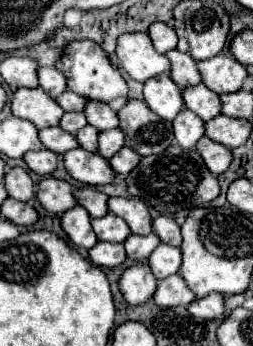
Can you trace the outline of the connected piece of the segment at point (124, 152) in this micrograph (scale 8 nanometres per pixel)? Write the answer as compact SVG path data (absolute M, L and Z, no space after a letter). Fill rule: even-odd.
M121 147L121 149L119 149L119 151L109 159L109 163L113 165L115 173L127 175L127 173L137 165L139 159L141 159L141 155L133 153L133 149L129 149L129 147Z

